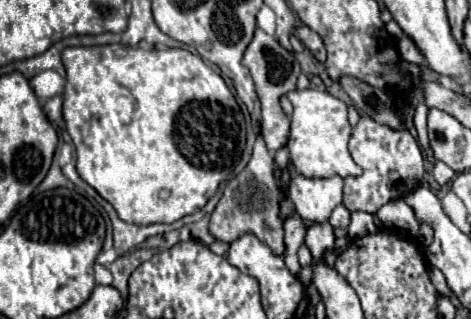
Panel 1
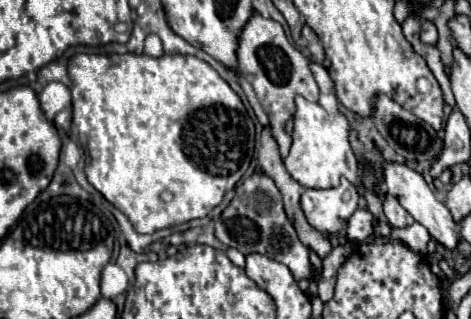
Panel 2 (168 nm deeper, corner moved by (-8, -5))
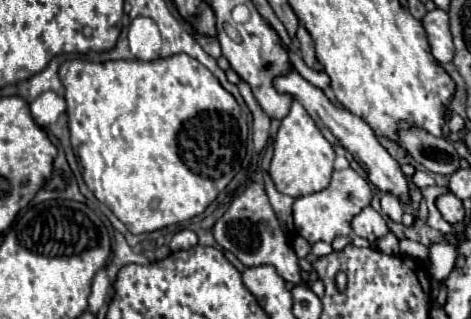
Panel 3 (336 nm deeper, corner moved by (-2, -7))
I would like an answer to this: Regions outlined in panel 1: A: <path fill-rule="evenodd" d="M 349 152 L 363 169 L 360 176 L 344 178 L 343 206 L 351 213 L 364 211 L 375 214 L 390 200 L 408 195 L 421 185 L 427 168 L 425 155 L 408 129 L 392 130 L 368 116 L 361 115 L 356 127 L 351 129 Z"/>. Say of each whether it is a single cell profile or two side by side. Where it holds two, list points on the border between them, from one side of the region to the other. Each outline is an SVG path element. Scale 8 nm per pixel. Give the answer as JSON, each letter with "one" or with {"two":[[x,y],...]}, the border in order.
{"A":"one"}

